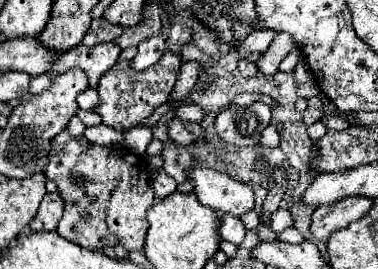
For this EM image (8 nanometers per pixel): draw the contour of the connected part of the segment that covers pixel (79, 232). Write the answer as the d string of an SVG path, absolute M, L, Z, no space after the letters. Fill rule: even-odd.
M67 129L61 131L49 149L49 163L45 167L47 179L57 183L59 195L65 199L65 213L57 225L57 233L63 235L65 239L93 251L103 251L105 247L113 245L123 245L127 251L137 251L143 249L145 245L145 235L149 229L147 223L147 209L153 205L155 193L149 187L149 167L147 163L133 155L125 147L113 147L113 145L95 145L87 141L85 137L73 137ZM71 175L81 175L85 179L83 185L75 185Z

